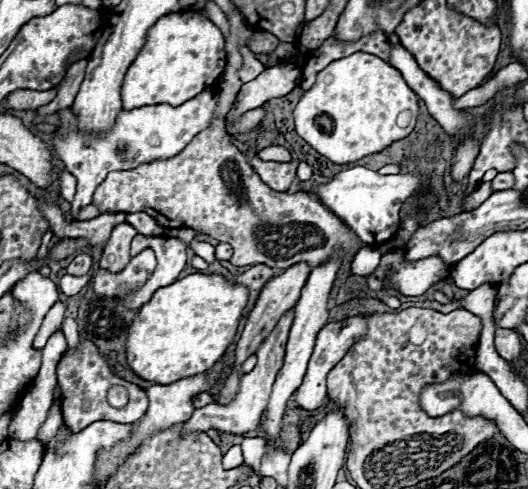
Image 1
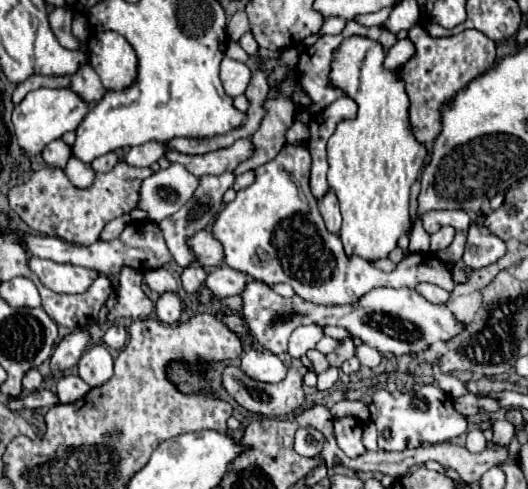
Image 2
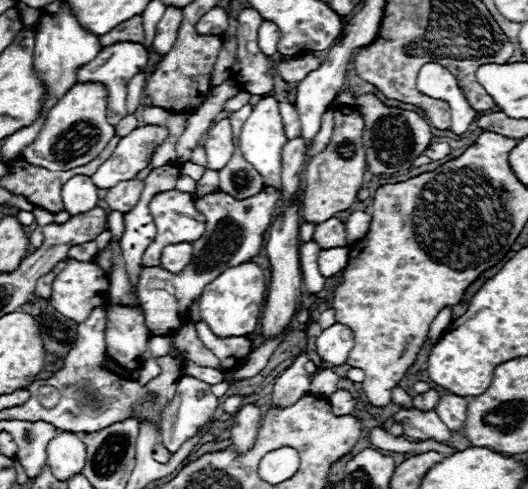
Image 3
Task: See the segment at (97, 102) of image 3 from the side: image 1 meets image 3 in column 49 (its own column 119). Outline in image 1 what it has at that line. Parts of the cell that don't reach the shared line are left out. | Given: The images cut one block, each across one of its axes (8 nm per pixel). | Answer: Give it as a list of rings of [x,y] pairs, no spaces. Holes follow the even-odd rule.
[[[212,86],[200,92],[200,96],[184,102],[182,106],[170,106],[170,104],[156,104],[156,106],[142,106],[134,108],[130,112],[120,110],[116,124],[110,132],[104,136],[90,136],[76,130],[76,118],[66,108],[64,112],[58,112],[58,118],[62,122],[60,136],[54,138],[54,150],[58,158],[64,162],[66,170],[76,176],[76,196],[72,200],[72,220],[76,220],[76,214],[92,204],[92,194],[98,188],[98,184],[104,180],[104,176],[112,170],[128,170],[136,168],[136,164],[144,164],[148,160],[162,160],[176,156],[198,132],[210,128],[212,120],[216,118],[216,106],[220,98],[220,88]]]

